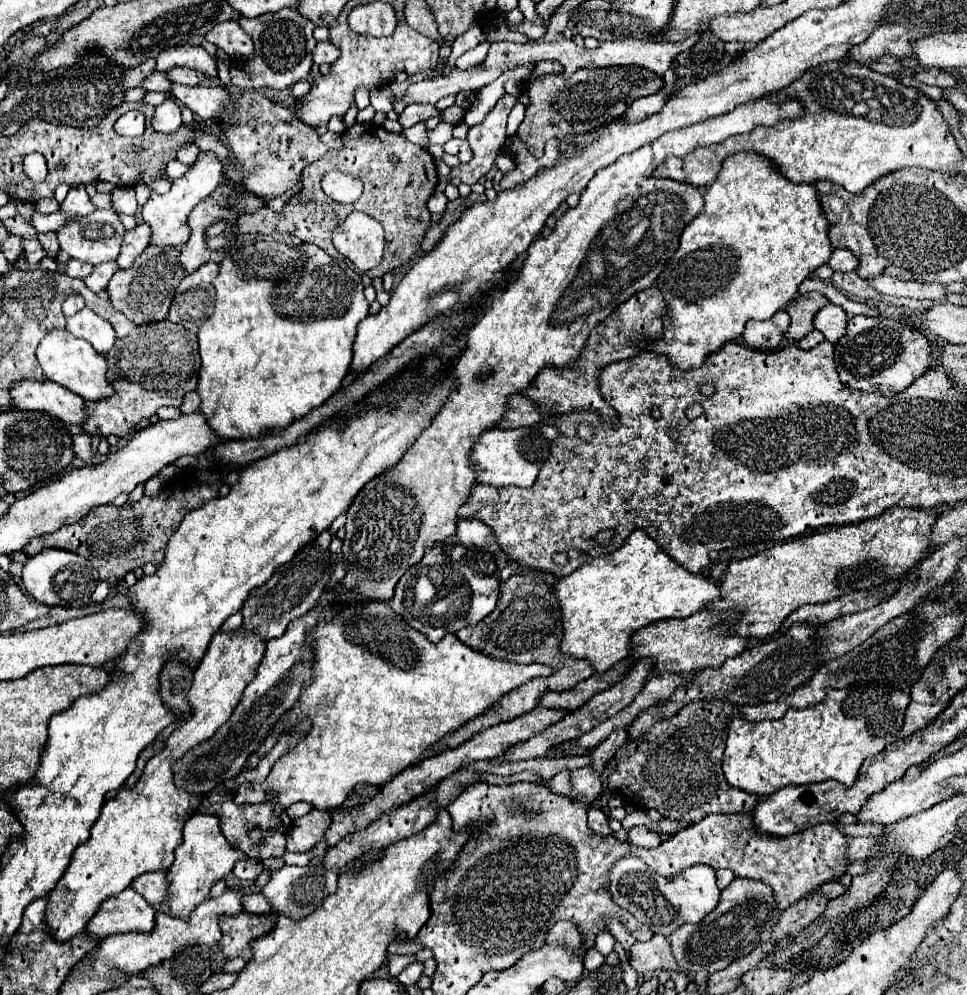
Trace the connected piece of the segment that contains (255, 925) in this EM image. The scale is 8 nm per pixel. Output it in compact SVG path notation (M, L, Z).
M242 911L234 917L220 919L222 927L222 939L218 943L220 951L228 957L244 957L246 961L252 959L252 947L250 943L268 935L276 925L274 915L254 915L248 911Z

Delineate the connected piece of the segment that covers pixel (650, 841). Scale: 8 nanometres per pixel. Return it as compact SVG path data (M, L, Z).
M634 827L628 831L628 841L644 849L654 849L660 845L660 835L648 827Z

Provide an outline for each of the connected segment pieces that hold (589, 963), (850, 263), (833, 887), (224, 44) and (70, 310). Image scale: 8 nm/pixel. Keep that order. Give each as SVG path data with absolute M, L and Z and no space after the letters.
M594 947L586 953L586 957L584 957L584 967L588 969L588 971L596 971L596 969L600 969L604 965L604 955L600 955Z
M834 249L828 265L840 273L852 273L858 269L858 259L850 249Z
M830 881L830 883L826 883L826 885L822 885L820 887L820 891L822 891L822 895L828 895L828 899L836 899L836 897L840 897L840 895L844 895L846 893L846 885L842 885L840 881Z
M230 19L228 23L218 23L208 35L206 39L210 43L214 43L218 49L222 49L224 53L228 53L230 57L250 57L254 53L252 47L252 39L238 27L238 23L234 19Z
M70 295L70 297L64 301L64 315L66 315L66 317L76 315L80 309L84 309L84 299L82 299L80 295Z

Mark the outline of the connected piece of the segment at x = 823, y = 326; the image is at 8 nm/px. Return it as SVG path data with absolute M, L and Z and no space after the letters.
M828 303L824 309L820 309L818 315L814 317L814 329L824 333L824 337L830 343L838 343L838 339L846 335L846 325L848 325L846 311L832 303Z

